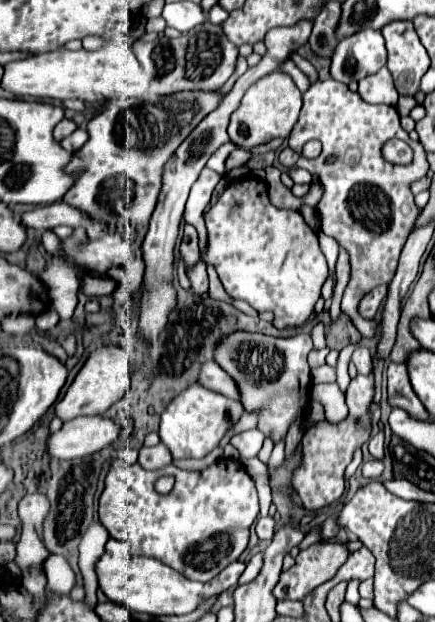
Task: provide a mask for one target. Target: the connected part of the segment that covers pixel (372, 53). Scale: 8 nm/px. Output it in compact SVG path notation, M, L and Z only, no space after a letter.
M363 29L341 39L331 59L331 77L341 83L359 81L377 73L387 63L387 49L381 31Z

